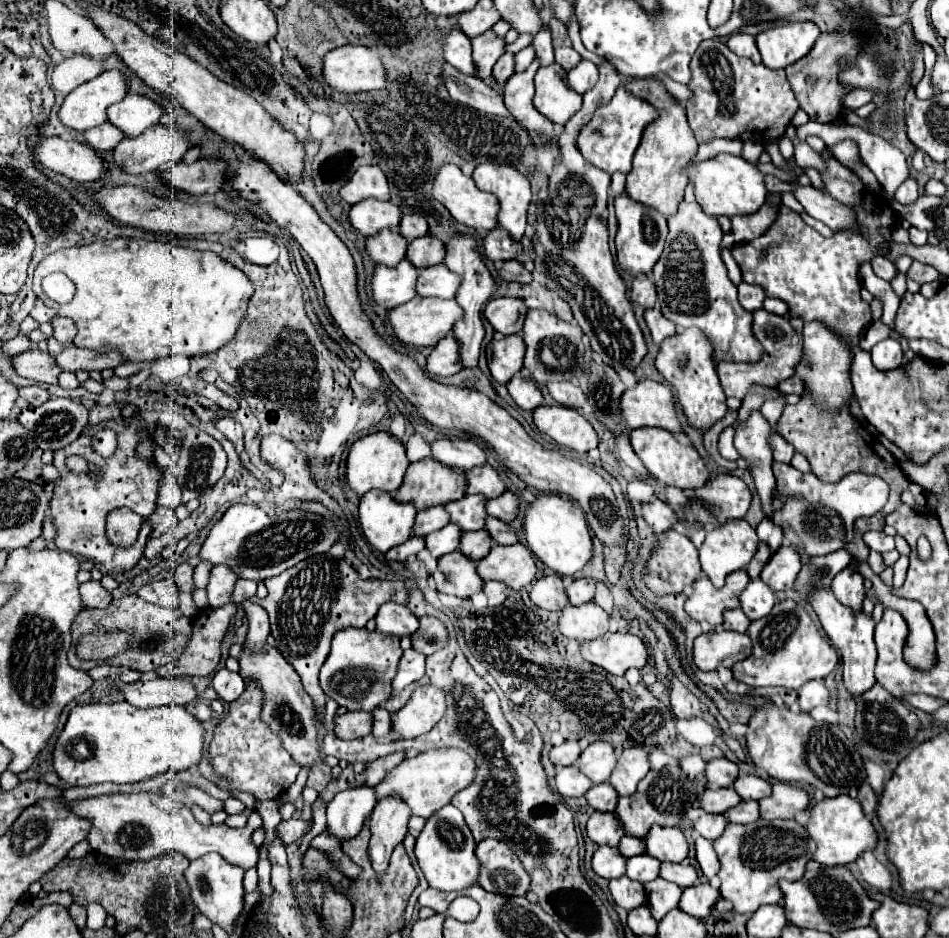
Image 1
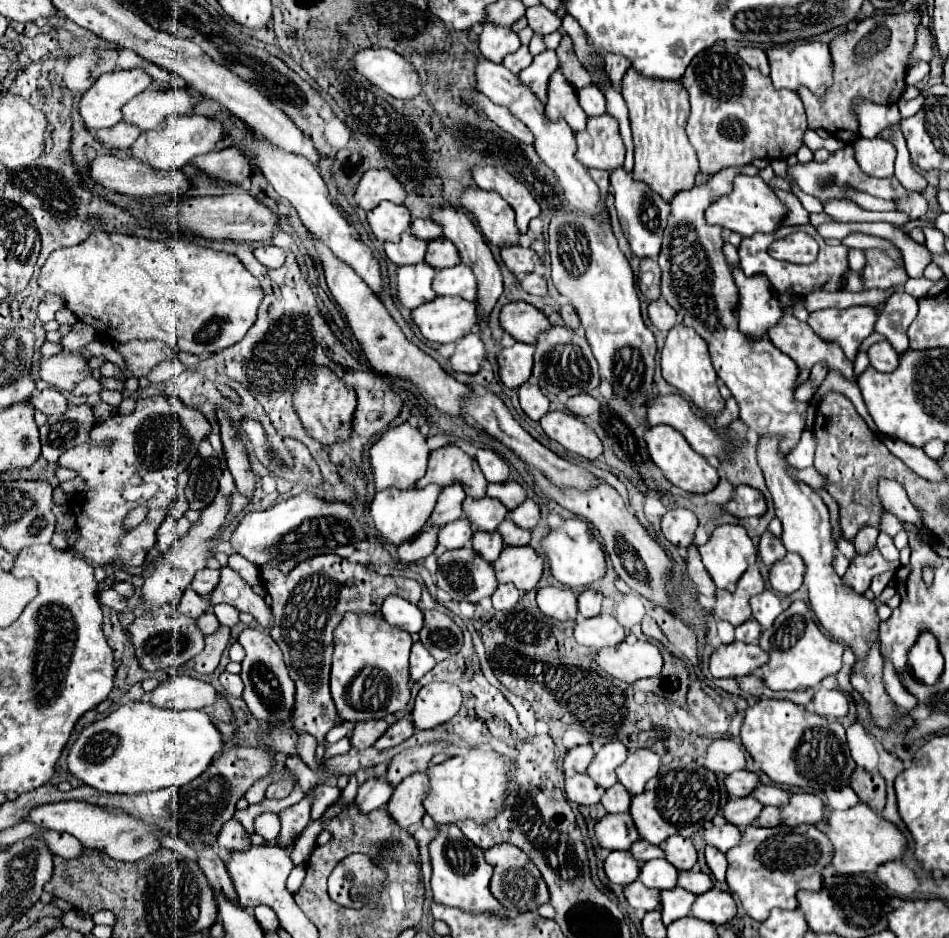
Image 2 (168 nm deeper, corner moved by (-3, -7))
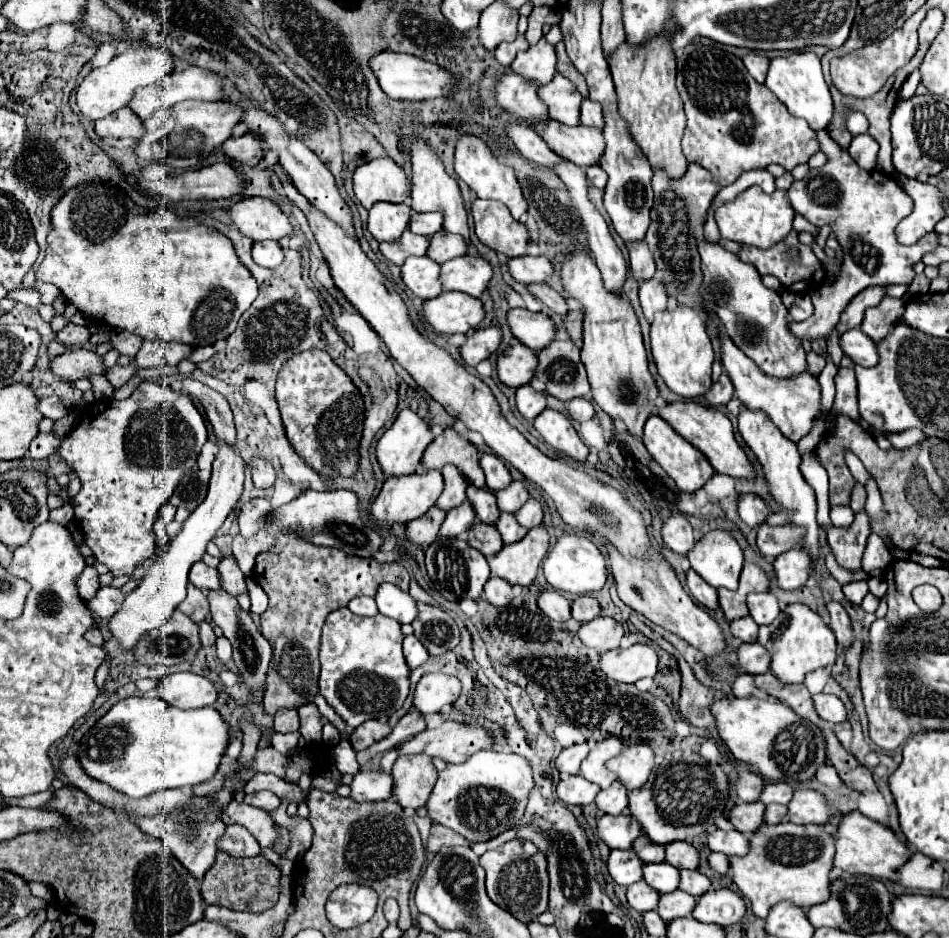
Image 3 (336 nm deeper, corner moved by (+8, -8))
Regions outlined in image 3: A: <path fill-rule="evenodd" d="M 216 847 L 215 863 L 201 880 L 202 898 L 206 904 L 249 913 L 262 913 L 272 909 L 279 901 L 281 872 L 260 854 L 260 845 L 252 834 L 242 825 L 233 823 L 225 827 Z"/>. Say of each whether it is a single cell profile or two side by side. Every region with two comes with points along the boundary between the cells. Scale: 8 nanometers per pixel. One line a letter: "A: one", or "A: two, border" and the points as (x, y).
A: two, border (217, 850), (236, 857), (259, 854)

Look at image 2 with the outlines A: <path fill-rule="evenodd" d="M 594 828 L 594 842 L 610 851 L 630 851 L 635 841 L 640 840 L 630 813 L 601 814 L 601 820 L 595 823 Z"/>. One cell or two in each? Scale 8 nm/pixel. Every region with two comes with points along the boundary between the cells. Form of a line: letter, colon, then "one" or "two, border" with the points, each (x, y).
A: one

